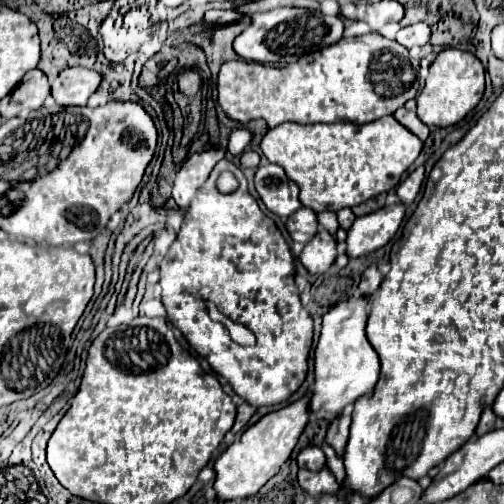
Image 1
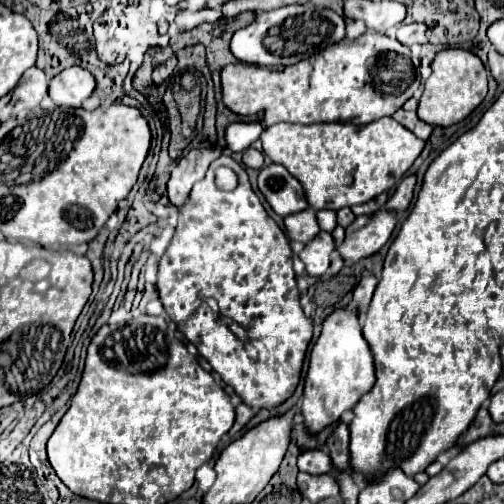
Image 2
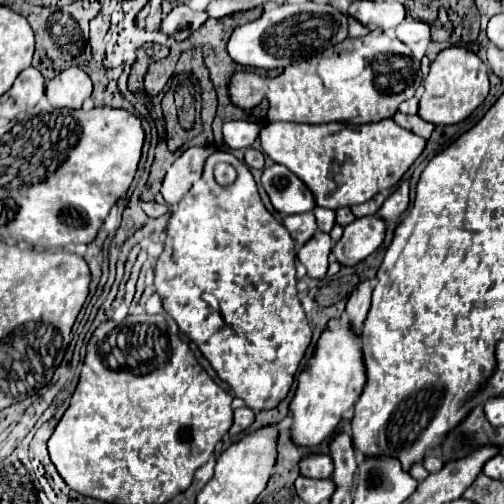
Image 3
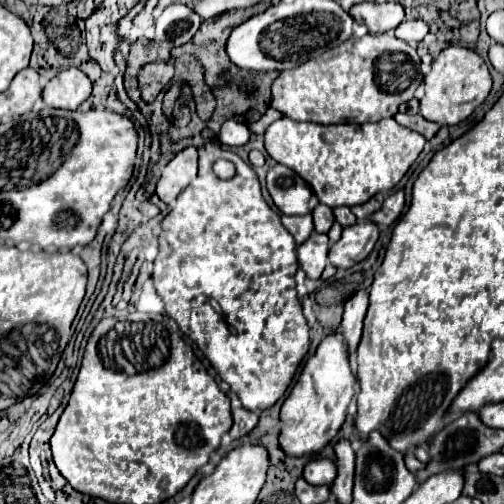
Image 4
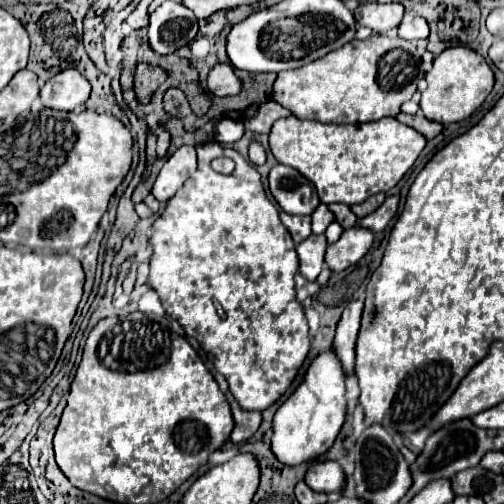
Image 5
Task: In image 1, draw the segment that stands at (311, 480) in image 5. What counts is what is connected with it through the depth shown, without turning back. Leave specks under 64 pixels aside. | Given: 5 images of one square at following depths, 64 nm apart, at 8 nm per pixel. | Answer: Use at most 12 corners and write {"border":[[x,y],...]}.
{"border":[[304,448],[298,466],[320,470],[326,466],[322,448]]}

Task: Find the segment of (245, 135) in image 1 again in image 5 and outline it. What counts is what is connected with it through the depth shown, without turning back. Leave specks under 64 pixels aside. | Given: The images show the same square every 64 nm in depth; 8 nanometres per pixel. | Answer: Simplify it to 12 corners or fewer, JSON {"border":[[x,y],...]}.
{"border":[[222,118],[216,124],[214,138],[232,144],[244,134],[240,120]]}

